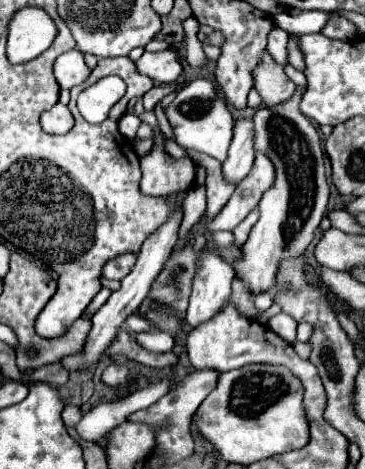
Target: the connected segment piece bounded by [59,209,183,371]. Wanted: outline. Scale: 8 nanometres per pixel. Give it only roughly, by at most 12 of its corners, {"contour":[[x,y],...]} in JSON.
{"contour":[[183,211],[143,243],[133,271],[91,319],[79,355],[59,361],[85,371],[103,359],[137,313],[177,243]]}

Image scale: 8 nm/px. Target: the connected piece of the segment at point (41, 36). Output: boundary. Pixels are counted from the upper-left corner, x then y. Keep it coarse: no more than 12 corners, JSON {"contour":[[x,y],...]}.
{"contour":[[25,7],[9,23],[7,57],[27,63],[55,39],[53,19]]}

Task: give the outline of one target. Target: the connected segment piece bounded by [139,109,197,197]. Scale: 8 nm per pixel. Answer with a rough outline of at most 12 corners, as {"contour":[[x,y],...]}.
{"contour":[[155,111],[139,119],[153,129],[155,149],[141,159],[141,193],[189,191],[191,157],[173,159]]}

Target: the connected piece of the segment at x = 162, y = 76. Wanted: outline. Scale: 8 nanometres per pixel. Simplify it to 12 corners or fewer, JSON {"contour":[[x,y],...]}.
{"contour":[[171,49],[143,53],[139,73],[173,83],[183,67]]}

